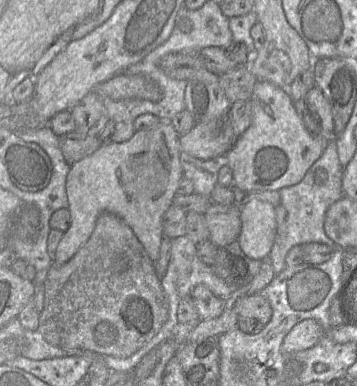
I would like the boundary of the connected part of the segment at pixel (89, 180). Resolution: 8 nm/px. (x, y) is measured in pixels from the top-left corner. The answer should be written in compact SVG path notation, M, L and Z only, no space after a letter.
M170 121L140 130L127 141L109 142L91 155L74 163L67 175L66 193L71 224L57 246L53 263L64 264L90 238L98 216L111 212L133 230L152 262L159 257L163 239L162 218L173 204L181 178L180 135Z

